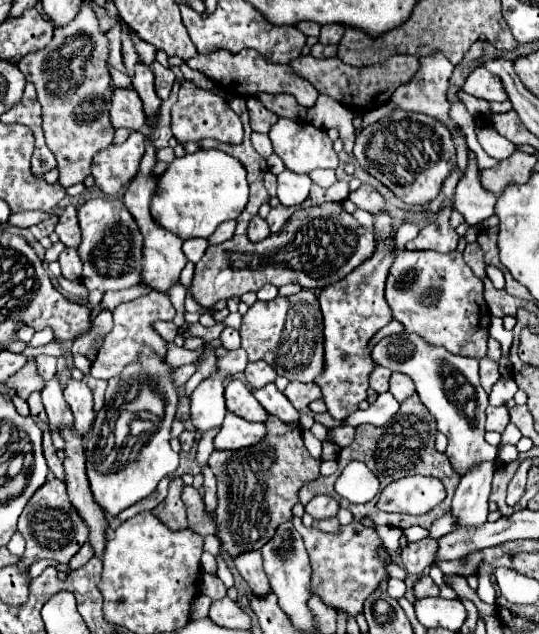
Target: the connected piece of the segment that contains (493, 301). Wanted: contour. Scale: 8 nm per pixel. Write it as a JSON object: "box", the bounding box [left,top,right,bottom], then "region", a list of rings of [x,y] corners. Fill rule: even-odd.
{"box":[483,277,519,317],"region":[[[485,277],[485,279],[483,279],[483,285],[485,285],[485,299],[487,299],[487,305],[489,305],[491,315],[495,315],[495,317],[513,315],[513,317],[515,317],[517,307],[519,307],[517,299],[515,299],[515,297],[511,297],[505,289],[503,289],[503,291],[495,289],[489,277]]]}

